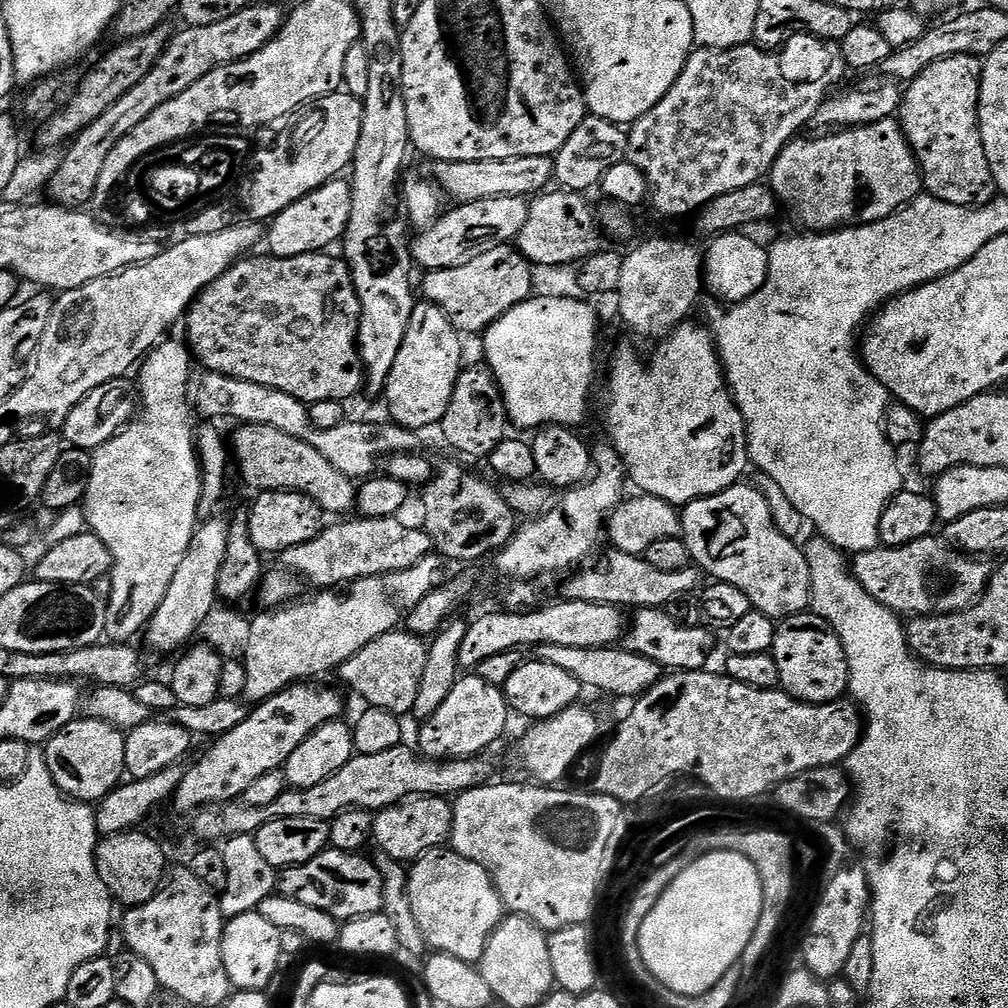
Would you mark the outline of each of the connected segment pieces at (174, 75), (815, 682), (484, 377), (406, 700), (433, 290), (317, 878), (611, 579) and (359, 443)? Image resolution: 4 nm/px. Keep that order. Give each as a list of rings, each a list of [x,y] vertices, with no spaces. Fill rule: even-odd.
[[[252,2],[248,7],[238,10],[238,14],[226,18],[226,22],[214,22],[210,26],[194,26],[193,28],[181,27],[181,32],[177,36],[175,33],[171,37],[168,47],[158,58],[158,62],[154,62],[154,70],[150,70],[150,74],[146,74],[146,78],[142,78],[142,82],[138,82],[138,86],[134,86],[134,90],[122,94],[122,98],[118,98],[118,102],[114,102],[114,106],[110,106],[110,110],[106,110],[106,114],[94,118],[94,122],[90,122],[90,126],[83,128],[79,136],[71,141],[66,150],[68,153],[63,153],[58,170],[50,181],[50,193],[52,192],[53,198],[60,203],[60,206],[84,206],[87,200],[91,201],[95,197],[98,177],[102,175],[102,166],[105,164],[107,156],[110,155],[110,150],[114,150],[114,146],[118,146],[118,142],[122,138],[126,138],[126,134],[130,134],[130,130],[134,130],[134,126],[140,125],[149,114],[154,114],[154,110],[158,110],[158,106],[162,106],[162,102],[170,102],[170,98],[178,98],[178,94],[182,94],[182,90],[190,90],[190,86],[194,86],[194,82],[198,82],[198,78],[206,78],[206,74],[210,74],[210,70],[233,64],[262,50],[262,46],[266,46],[266,42],[270,42],[278,34],[278,30],[284,24],[285,15],[285,9],[280,9],[276,4]]]
[[[813,611],[800,612],[779,621],[771,650],[778,664],[780,688],[804,704],[829,704],[845,699],[848,692],[848,666],[846,650],[831,626]]]
[[[487,366],[480,368],[465,367],[460,373],[458,382],[454,386],[454,394],[450,394],[450,406],[446,406],[444,419],[438,425],[439,431],[444,431],[444,440],[456,452],[464,456],[473,456],[474,459],[483,461],[491,452],[501,444],[509,435],[510,421],[504,399],[500,393],[498,382]]]
[[[397,630],[371,640],[362,650],[358,650],[358,654],[354,654],[354,658],[340,665],[338,675],[342,683],[349,684],[365,700],[363,702],[365,705],[381,708],[393,712],[395,716],[403,717],[411,713],[414,701],[418,699],[418,685],[422,683],[422,670],[426,670],[427,661],[428,644],[414,632]]]
[[[503,244],[453,268],[425,271],[424,281],[421,284],[419,281],[418,288],[424,291],[423,299],[427,303],[438,306],[442,314],[450,318],[457,332],[483,334],[494,321],[502,318],[502,314],[533,295],[532,272],[533,265],[528,263],[528,259],[515,246]]]
[[[329,846],[310,862],[283,869],[278,876],[279,895],[314,906],[314,910],[322,910],[338,922],[375,916],[384,907],[384,883],[375,863],[366,857]]]
[[[608,550],[601,560],[595,560],[569,575],[573,576],[564,584],[563,599],[591,604],[615,604],[624,610],[667,609],[674,598],[695,593],[701,587],[701,573],[692,566],[682,570],[658,570],[650,566],[650,562],[646,562],[643,556],[631,556],[615,550]]]
[[[208,372],[204,376],[197,394],[196,391],[194,394],[195,409],[203,419],[221,422],[220,420],[228,418],[236,420],[235,423],[238,424],[272,426],[292,438],[298,438],[299,441],[314,446],[336,470],[342,471],[342,474],[353,480],[371,477],[382,459],[398,453],[415,453],[419,449],[417,447],[421,437],[400,424],[393,424],[391,421],[382,424],[344,421],[336,427],[318,428],[309,416],[309,405],[294,398],[293,395],[217,372]]]

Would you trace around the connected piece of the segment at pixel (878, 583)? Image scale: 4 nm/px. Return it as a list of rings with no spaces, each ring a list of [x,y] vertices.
[[[933,534],[910,542],[906,546],[897,548],[885,548],[877,546],[869,552],[859,553],[856,560],[851,561],[850,572],[856,580],[865,588],[865,592],[872,595],[882,606],[888,607],[890,611],[899,614],[904,618],[914,616],[941,616],[951,612],[961,612],[969,608],[971,604],[977,604],[984,595],[988,585],[990,568],[987,568],[983,559],[970,556],[967,552],[961,552],[947,539]]]

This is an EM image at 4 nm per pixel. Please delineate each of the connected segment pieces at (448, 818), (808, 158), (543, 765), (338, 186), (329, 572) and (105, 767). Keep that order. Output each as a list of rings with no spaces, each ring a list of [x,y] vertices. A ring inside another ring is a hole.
[[[414,796],[401,804],[379,809],[374,815],[372,840],[390,858],[415,862],[435,848],[447,845],[452,835],[452,804],[442,796]]]
[[[899,119],[874,122],[861,128],[845,128],[831,134],[820,134],[817,140],[793,138],[781,150],[772,164],[766,180],[781,205],[788,204],[788,212],[809,233],[830,232],[845,226],[873,224],[905,208],[914,197],[921,195],[920,163],[900,129]]]
[[[573,706],[562,710],[549,720],[533,723],[532,728],[516,744],[516,756],[520,764],[529,772],[533,781],[544,786],[556,786],[572,768],[572,763],[591,746],[600,732],[600,724],[596,716],[588,708]]]
[[[347,179],[326,182],[318,190],[306,194],[306,198],[294,202],[294,206],[286,206],[286,210],[271,220],[266,228],[267,251],[278,258],[298,258],[302,254],[331,249],[331,244],[339,245],[350,222],[351,205],[352,186]]]
[[[352,518],[341,519],[344,520],[341,524],[329,523],[318,538],[310,538],[310,542],[302,542],[302,546],[279,553],[278,560],[284,563],[281,565],[297,577],[308,579],[313,589],[336,590],[356,580],[401,572],[433,555],[432,539],[423,527],[407,528],[400,518],[348,519]]]
[[[77,718],[71,720],[58,734],[43,745],[50,778],[65,796],[81,802],[99,802],[125,779],[125,733],[101,720]]]

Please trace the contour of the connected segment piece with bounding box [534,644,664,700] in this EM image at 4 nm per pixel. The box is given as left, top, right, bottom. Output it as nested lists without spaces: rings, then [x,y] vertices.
[[[542,644],[535,649],[534,656],[535,659],[548,661],[571,673],[574,678],[578,678],[581,687],[585,689],[592,688],[612,696],[630,698],[629,700],[644,695],[664,674],[660,664],[620,646],[588,648]]]

